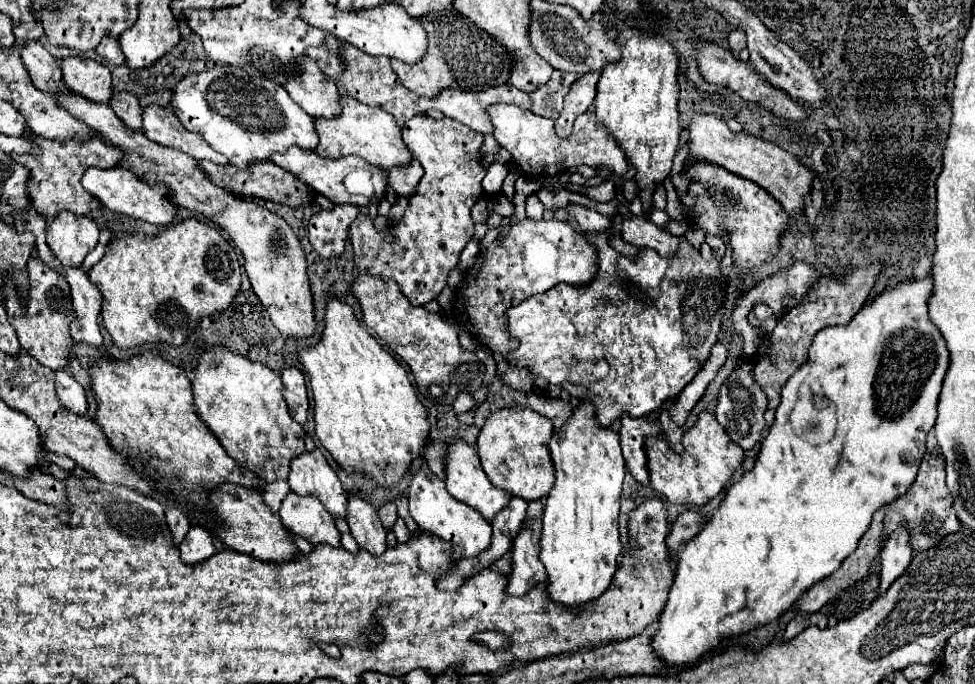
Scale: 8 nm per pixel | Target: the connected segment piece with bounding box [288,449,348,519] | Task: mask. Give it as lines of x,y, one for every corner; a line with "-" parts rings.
314,449
312,453
302,453
292,461
288,483
292,491
302,497
318,497
332,517
346,519
346,493
342,491
338,475
332,471
320,449

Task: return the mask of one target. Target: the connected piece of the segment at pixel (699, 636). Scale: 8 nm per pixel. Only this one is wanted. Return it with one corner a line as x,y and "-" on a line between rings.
926,277
924,281
906,281
898,283
892,289
886,289
880,293
870,307
862,307
852,321
846,327
828,327
816,333
814,343
810,345
808,361
788,379
788,383
782,389
782,401
776,409
774,425
768,431
768,437
762,441
762,449
758,453
758,459
754,463
754,469
744,473
740,481
736,481
728,491
724,501
720,503
716,515
702,527
702,531
692,537
684,547
676,561
676,577
668,593
668,601
658,617
658,631
654,633
650,645
654,653
668,665
668,667
688,667
702,659
704,653
716,649
724,639
744,635
772,619
778,619
782,613
786,613
794,601
800,599
800,593
808,591
814,583
822,581
822,577
830,577
842,561
858,547
860,537
866,533
870,519
876,509
880,509
884,503
892,503
900,495
908,491
908,487
914,483
918,465
926,453
926,435
936,423
936,405
938,395
942,389
942,379
948,369
950,353
946,349
946,341
936,329
936,325
928,319
928,305
926,299
932,295
932,279

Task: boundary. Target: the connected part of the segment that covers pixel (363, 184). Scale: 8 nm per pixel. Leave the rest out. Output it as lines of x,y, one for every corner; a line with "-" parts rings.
288,149
288,153
276,153
272,157
276,165
290,171
294,177
312,185
320,195
328,197
332,203
352,203
352,205
370,205
380,203
386,197
388,171
370,165
360,157
342,157
342,159
324,159
316,153
304,153
302,149

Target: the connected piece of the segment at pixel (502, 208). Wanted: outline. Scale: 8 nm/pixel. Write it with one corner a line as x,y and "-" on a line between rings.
500,193
494,197
494,211
503,217
511,217
514,213
514,206
505,195

